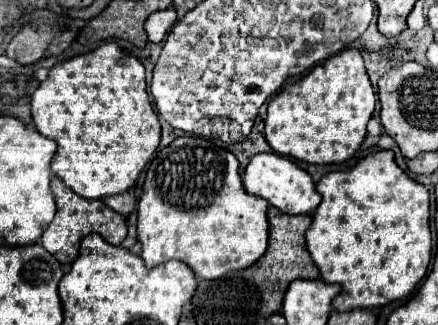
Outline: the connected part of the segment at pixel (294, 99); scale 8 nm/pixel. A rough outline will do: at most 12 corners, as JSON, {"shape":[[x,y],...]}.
{"shape":[[347,48],[267,106],[273,152],[341,164],[375,92]]}

